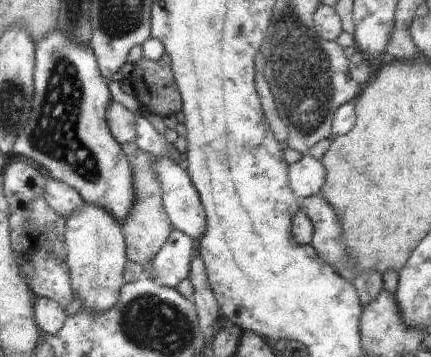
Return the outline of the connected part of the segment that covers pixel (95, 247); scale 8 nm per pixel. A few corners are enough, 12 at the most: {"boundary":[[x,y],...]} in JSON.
{"boundary":[[86,202],[68,218],[78,306],[115,308],[131,262],[125,224]]}

